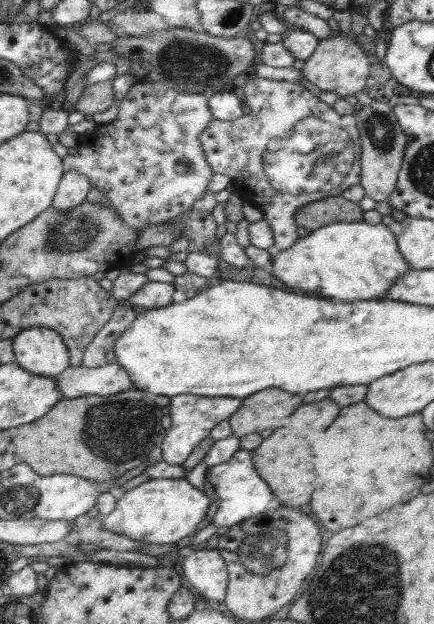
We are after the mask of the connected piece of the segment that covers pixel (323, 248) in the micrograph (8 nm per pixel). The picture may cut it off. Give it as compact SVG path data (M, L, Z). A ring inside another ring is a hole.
M364 220L362 222L334 222L327 224L322 228L313 230L308 236L300 237L298 242L292 245L289 249L273 252L271 266L272 275L276 276L276 278L280 278L283 283L288 285L288 287L302 290L306 292L306 294L312 294L313 296L319 296L320 298L339 299L346 302L370 299L380 300L385 298L386 292L394 286L394 282L396 282L395 280L408 269L412 269L409 268L409 264L404 260L402 253L399 251L396 235L382 222L372 225L366 223Z

